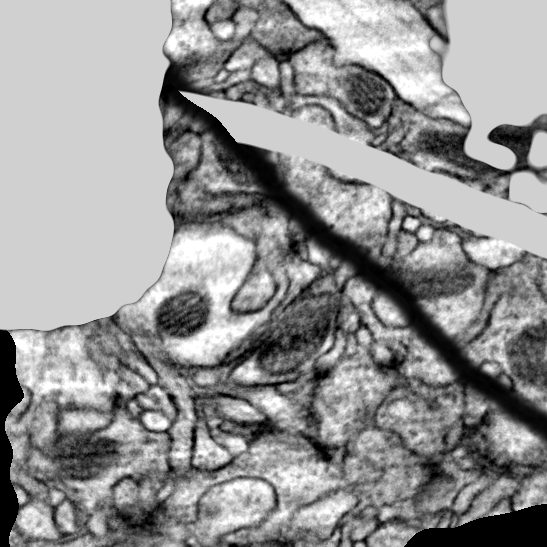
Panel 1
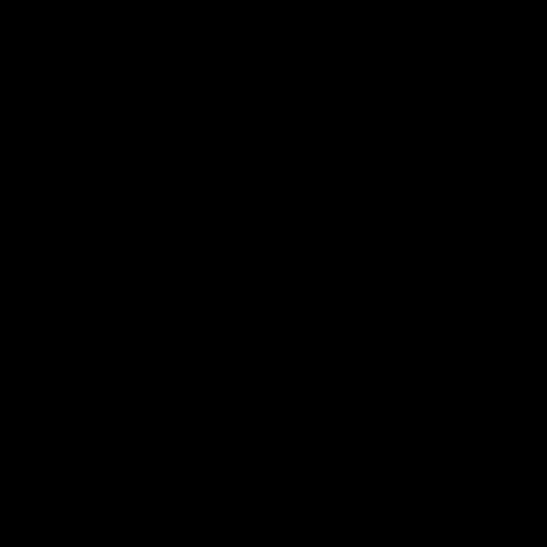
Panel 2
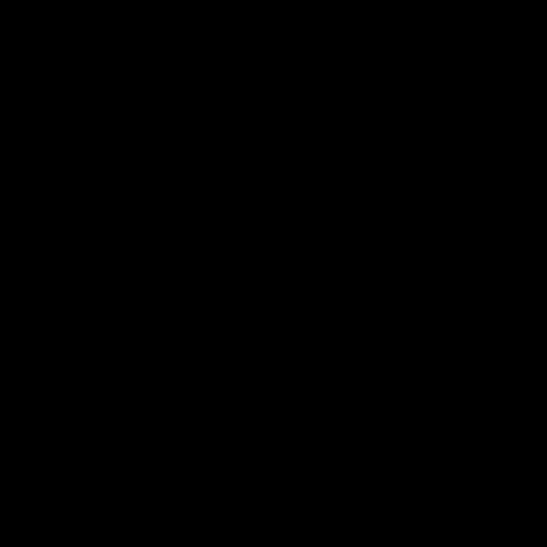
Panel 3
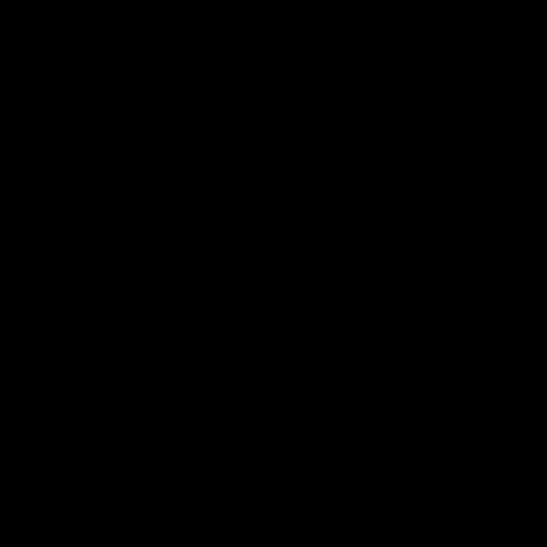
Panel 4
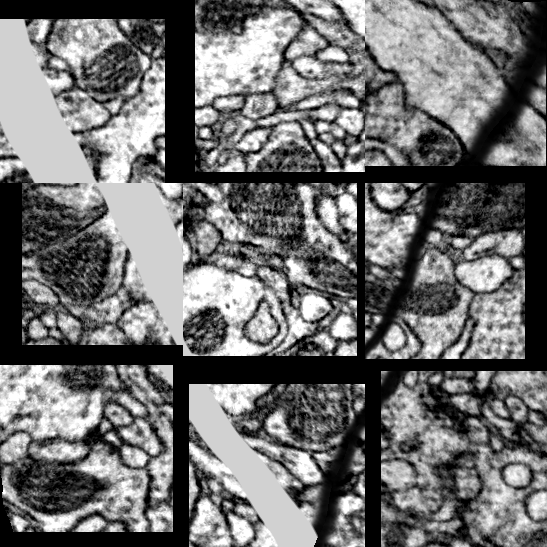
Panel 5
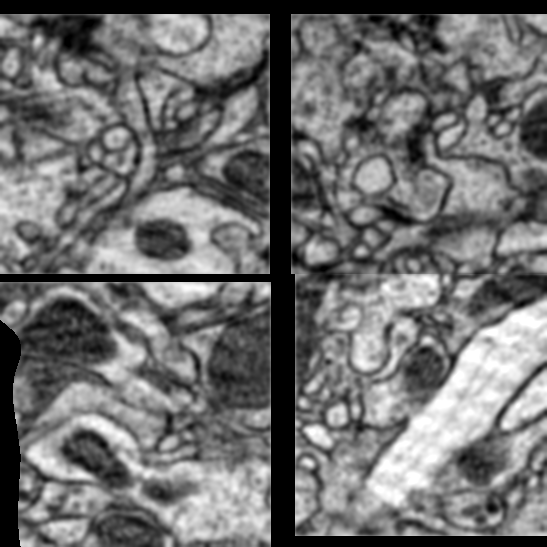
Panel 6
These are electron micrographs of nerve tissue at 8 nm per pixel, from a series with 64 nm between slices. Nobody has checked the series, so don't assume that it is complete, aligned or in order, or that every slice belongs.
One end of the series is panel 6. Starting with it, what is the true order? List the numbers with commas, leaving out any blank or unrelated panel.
6, 1, 5

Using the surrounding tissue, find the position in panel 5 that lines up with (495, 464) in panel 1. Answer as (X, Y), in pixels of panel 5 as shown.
(489, 543)

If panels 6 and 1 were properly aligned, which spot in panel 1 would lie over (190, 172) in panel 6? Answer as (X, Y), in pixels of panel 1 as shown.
(221, 376)

